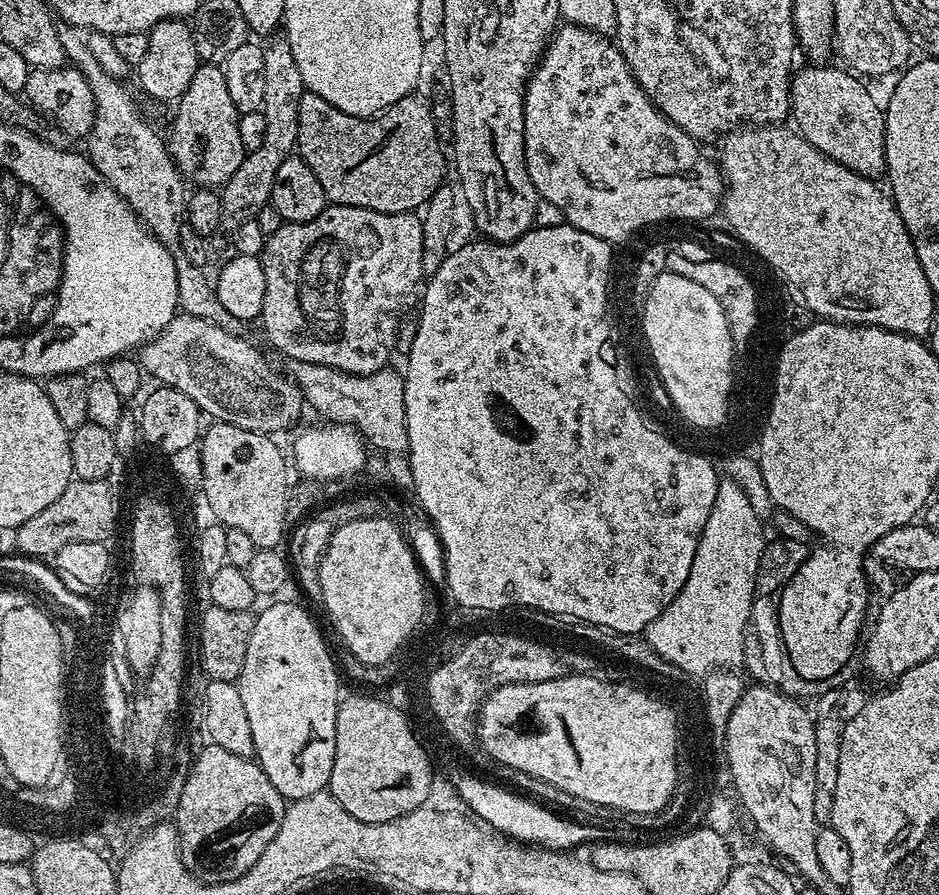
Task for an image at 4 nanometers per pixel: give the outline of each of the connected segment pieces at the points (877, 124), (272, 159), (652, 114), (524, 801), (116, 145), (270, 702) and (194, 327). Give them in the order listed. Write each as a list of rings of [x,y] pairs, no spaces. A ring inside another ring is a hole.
[[[808,66],[792,78],[791,119],[810,146],[834,162],[869,178],[880,178],[888,171],[886,164],[885,113],[874,106],[868,84],[859,75],[840,68]],[[852,75],[852,76],[851,76]],[[860,80],[861,81],[860,81]]]
[[[272,34],[267,37],[268,41],[263,41],[262,44],[262,111],[266,118],[266,138],[262,138],[262,146],[258,146],[258,150],[247,153],[242,162],[242,166],[238,166],[238,170],[234,170],[234,174],[223,184],[222,191],[219,193],[220,206],[225,217],[228,216],[232,219],[232,222],[239,222],[242,220],[251,220],[257,215],[257,212],[262,210],[265,205],[272,199],[272,187],[274,186],[274,174],[278,174],[278,166],[282,166],[282,162],[287,156],[293,155],[296,139],[298,138],[298,106],[302,102],[304,93],[306,91],[304,83],[302,82],[302,73],[298,70],[298,62],[294,62],[294,50],[290,50],[290,42],[287,35],[284,34]]]
[[[575,26],[557,27],[553,37],[548,41],[540,63],[536,65],[532,77],[528,80],[528,88],[524,92],[524,166],[528,169],[528,177],[536,187],[536,195],[541,201],[553,203],[561,211],[567,223],[573,224],[578,230],[586,234],[594,234],[594,238],[625,236],[639,224],[647,220],[657,220],[661,216],[702,216],[704,219],[714,217],[722,208],[722,201],[726,191],[726,181],[721,169],[712,164],[700,153],[701,145],[692,137],[687,136],[681,128],[674,126],[657,108],[652,105],[652,100],[638,86],[632,77],[624,55],[615,43],[607,36],[600,36],[585,28]]]
[[[458,766],[449,770],[448,780],[463,802],[470,808],[468,810],[477,819],[509,839],[549,848],[552,851],[565,851],[585,843],[586,836],[584,836],[584,828],[580,823],[558,816],[560,814],[557,811],[527,795],[494,786],[492,783],[482,780],[478,775]]]
[[[64,24],[58,27],[58,38],[61,39],[65,59],[83,74],[87,85],[90,86],[91,93],[94,94],[95,126],[86,140],[88,143],[86,154],[89,160],[102,174],[104,180],[136,211],[154,236],[159,238],[167,248],[179,249],[180,234],[186,220],[188,192],[184,190],[186,182],[183,173],[173,162],[165,139],[162,136],[160,138],[159,134],[142,118],[133,102],[124,95],[123,90],[117,85],[119,84],[117,79],[106,74],[102,66],[95,61],[94,54],[87,49],[79,29],[73,27],[72,24]]]
[[[299,603],[267,605],[264,613],[256,616],[250,646],[246,646],[246,662],[238,687],[250,718],[250,734],[254,734],[255,759],[270,782],[280,791],[285,801],[310,798],[310,794],[325,791],[334,766],[336,745],[336,711],[342,699],[337,661],[332,661],[324,636],[316,624],[300,609]]]
[[[182,312],[171,320],[166,334],[158,342],[139,351],[138,362],[147,375],[149,373],[158,380],[157,383],[177,388],[192,398],[201,413],[209,419],[264,435],[277,435],[276,432],[288,429],[304,411],[305,403],[299,384],[274,368],[260,349],[238,335],[235,331],[224,329],[202,317]]]

